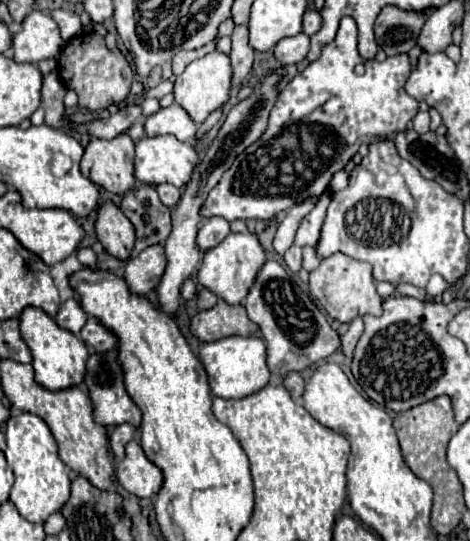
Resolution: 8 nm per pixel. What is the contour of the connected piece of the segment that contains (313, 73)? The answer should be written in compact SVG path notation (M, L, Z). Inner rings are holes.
M344 17L336 39L322 49L322 55L300 71L282 91L274 105L264 135L252 143L244 153L236 157L232 167L222 175L222 181L210 191L206 205L202 207L204 217L220 215L228 221L234 219L262 219L270 221L280 211L286 211L310 197L320 197L332 177L346 169L352 157L358 153L360 143L366 137L392 139L392 135L406 129L406 123L418 113L418 101L404 91L404 83L412 71L410 57L406 53L388 57L386 61L362 59L358 53L358 29L352 17ZM356 65L364 67L364 73L356 73Z

